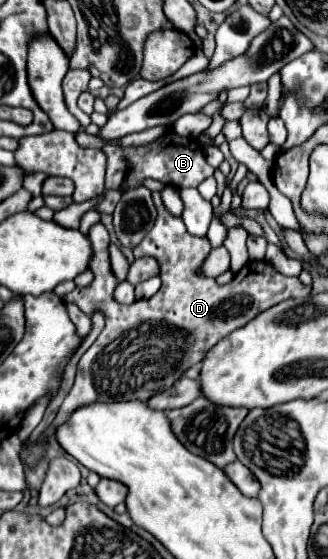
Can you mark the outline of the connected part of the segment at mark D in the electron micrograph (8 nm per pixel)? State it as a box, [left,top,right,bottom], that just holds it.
[20,192,310,468]

